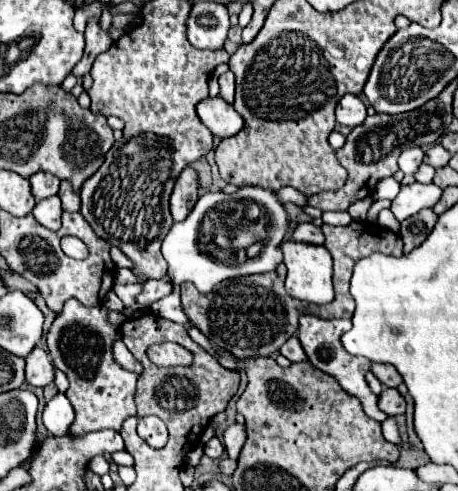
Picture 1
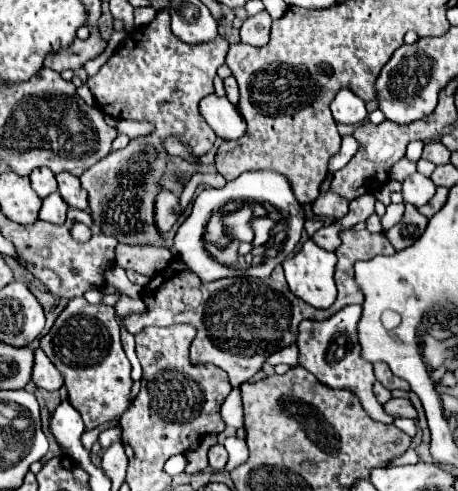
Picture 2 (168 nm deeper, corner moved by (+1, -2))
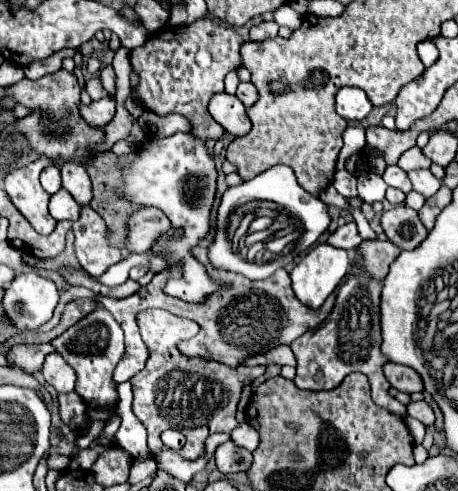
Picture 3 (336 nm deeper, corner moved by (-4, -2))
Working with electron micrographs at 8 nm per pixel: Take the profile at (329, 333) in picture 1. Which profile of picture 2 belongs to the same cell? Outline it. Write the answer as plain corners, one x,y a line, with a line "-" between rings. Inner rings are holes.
351,304
345,306
343,310
335,312
331,318
323,322
315,320
303,320
299,324
299,334
297,334
297,348
299,348
299,366
309,370
319,382
327,384
329,388
349,388
355,392
367,410
367,414
383,424
391,424
393,416
385,412
385,408
377,402
373,394
373,364
363,360
359,354
359,342
357,342
357,324
361,318
361,304

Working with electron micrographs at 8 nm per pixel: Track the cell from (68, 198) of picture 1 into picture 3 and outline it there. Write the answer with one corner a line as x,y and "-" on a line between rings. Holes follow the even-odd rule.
66,162
64,166
60,166
60,170
62,170
62,186
72,194
72,198
80,202
80,206
90,204
92,184
86,168
78,162

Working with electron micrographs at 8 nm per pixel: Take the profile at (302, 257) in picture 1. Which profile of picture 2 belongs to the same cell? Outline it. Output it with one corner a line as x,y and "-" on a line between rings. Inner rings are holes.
307,240
301,252
283,262
283,268
289,288
297,298
313,308
329,308
337,298
333,280
335,264
335,252
327,252
313,240

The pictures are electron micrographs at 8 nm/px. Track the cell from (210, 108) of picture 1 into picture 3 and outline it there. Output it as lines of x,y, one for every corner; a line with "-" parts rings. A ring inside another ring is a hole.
226,92
222,94
214,94
208,110
212,114
212,118
224,126
224,130
232,136
244,136
250,132
250,118
246,116
246,108
244,104
236,98
230,96

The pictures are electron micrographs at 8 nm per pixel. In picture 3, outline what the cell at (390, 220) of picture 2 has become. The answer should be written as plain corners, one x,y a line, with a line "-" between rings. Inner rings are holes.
412,170
412,172
408,172
408,178
410,178
414,190
426,198
434,196
438,192
438,188
442,186
442,182
430,170

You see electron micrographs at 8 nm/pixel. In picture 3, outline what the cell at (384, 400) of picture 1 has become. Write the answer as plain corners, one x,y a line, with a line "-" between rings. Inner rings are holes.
424,400
422,402
410,402
406,406
406,414
420,420
424,426
432,426
432,422
434,422
434,412

